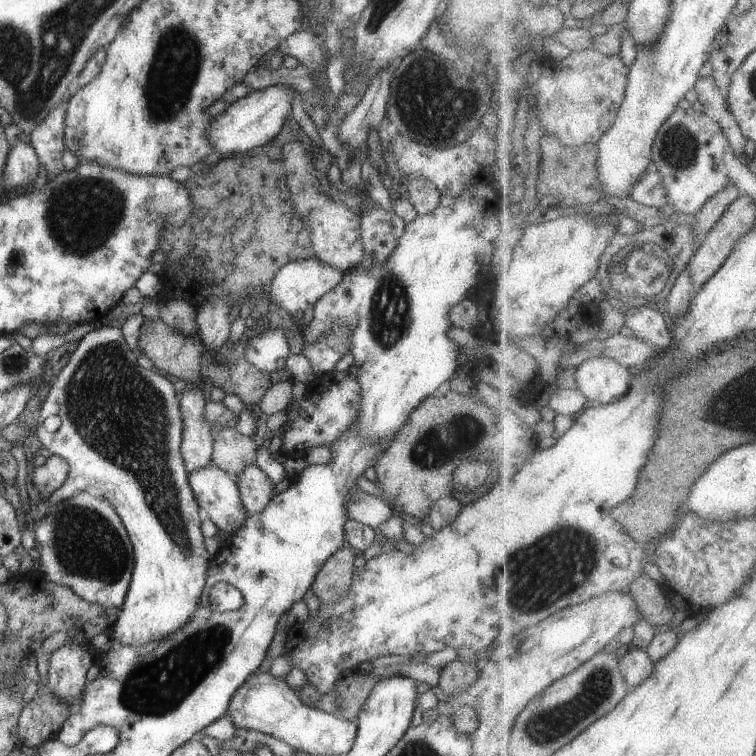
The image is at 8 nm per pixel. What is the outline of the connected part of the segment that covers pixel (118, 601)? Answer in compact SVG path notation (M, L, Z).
M82 491L77 492L74 496L72 496L72 498L68 498L68 500L58 502L58 504L51 507L48 514L40 520L34 521L34 536L35 546L38 546L38 554L40 554L40 556L36 559L40 562L39 572L44 574L48 580L72 589L72 592L75 592L80 598L91 603L100 604L100 606L105 609L114 607L120 610L122 608L122 604L124 604L124 600L126 600L126 593L128 592L130 586L131 574L135 563L134 552L131 540L124 528L124 525L122 524L122 521L120 520L120 517L118 516L118 513L114 510L112 504L110 504L105 498L102 498L101 496L92 496L92 493Z

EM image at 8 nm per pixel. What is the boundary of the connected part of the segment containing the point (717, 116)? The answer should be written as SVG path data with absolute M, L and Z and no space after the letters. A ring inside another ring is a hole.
M716 77L701 78L696 91L704 106L703 110L716 122L720 122L724 126L724 130L728 132L728 138L730 138L736 154L739 157L746 156L746 146L748 146L749 138L731 109L727 93L718 86Z

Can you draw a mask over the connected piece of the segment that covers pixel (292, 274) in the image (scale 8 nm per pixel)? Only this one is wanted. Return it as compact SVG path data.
M302 259L299 261L289 261L276 273L270 281L266 293L271 296L271 301L276 302L284 310L287 310L296 321L296 325L302 331L312 322L313 308L316 302L332 290L334 286L340 284L344 278L344 272L338 268L332 268L328 264L322 264L316 259Z

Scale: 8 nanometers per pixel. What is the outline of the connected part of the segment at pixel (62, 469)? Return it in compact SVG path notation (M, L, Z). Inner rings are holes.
M50 456L45 464L35 467L30 475L36 491L42 497L51 495L66 482L69 475L68 462L61 456Z

